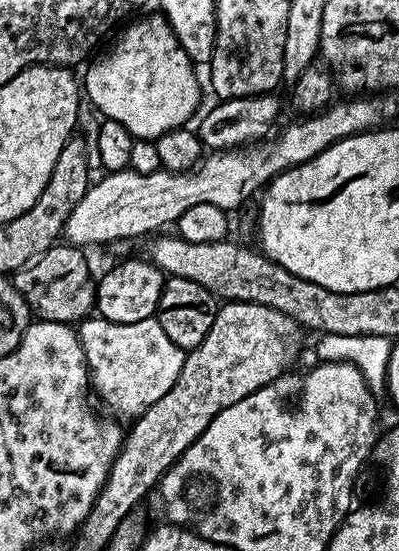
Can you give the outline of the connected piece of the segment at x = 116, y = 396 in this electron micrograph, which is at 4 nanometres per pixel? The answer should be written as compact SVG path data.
M89 316L79 323L78 333L82 348L86 352L91 389L97 399L100 397L104 401L105 408L109 410L105 411L117 419L139 418L142 412L146 412L146 408L150 408L150 404L162 400L162 396L166 396L166 392L174 388L174 380L178 380L178 372L182 372L186 351L178 348L178 344L174 344L174 340L170 340L170 336L162 332L162 324L158 324L155 317L138 320L138 324L114 324L99 316Z

